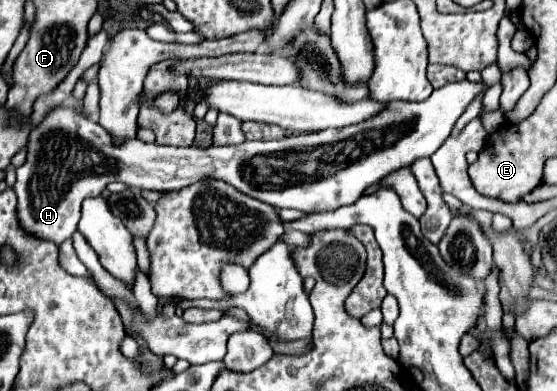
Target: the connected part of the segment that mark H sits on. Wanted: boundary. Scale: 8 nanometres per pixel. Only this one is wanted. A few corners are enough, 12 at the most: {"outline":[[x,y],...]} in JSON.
{"outline":[[482,82],[362,124],[210,148],[112,146],[48,110],[16,168],[18,222],[62,244],[110,182],[208,178],[332,212],[432,156]]}

